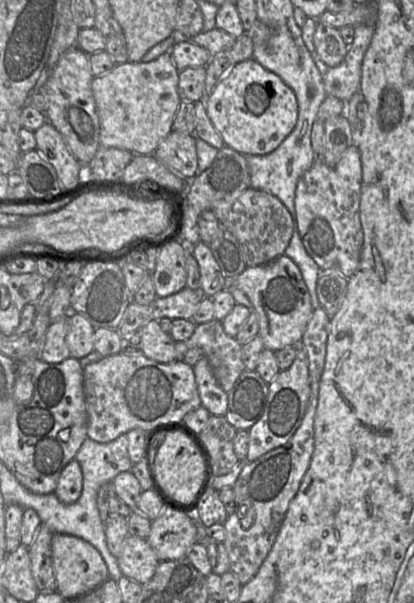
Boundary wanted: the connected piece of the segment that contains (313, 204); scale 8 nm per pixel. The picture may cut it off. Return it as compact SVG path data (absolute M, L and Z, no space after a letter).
M350 146L334 167L314 162L298 180L294 200L296 231L305 250L321 270L337 271L347 278L351 278L357 272L364 244L364 233L360 221L361 191L361 154L356 146Z

